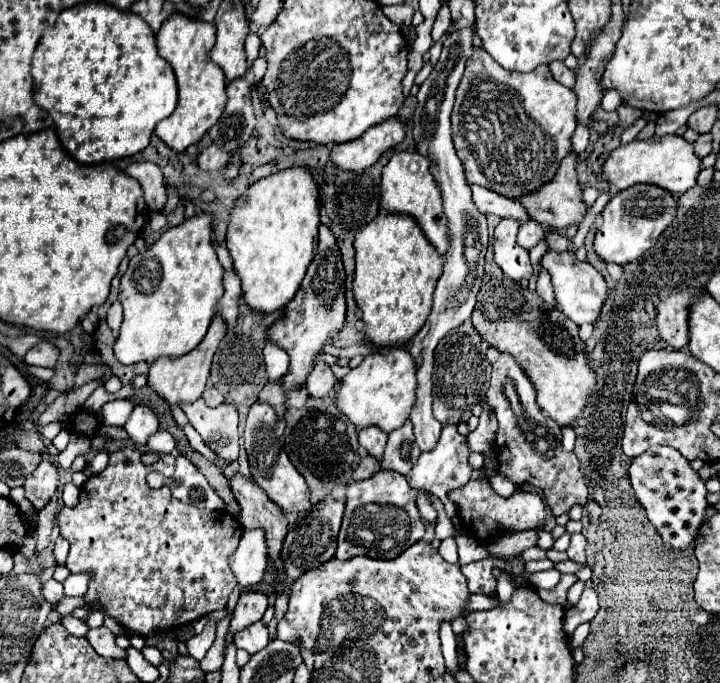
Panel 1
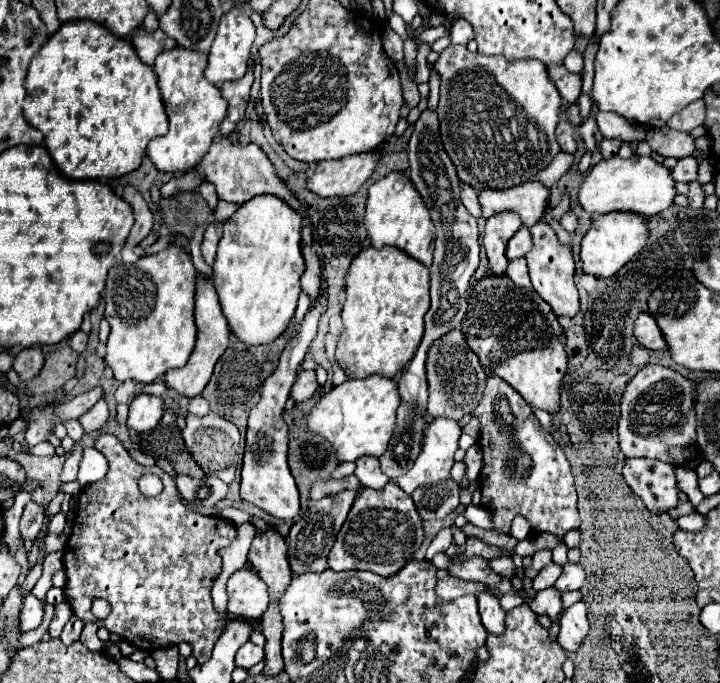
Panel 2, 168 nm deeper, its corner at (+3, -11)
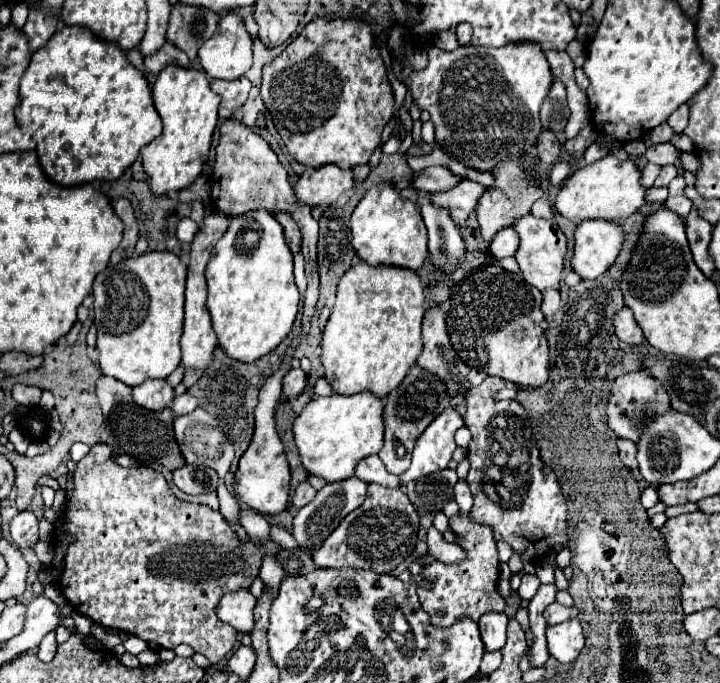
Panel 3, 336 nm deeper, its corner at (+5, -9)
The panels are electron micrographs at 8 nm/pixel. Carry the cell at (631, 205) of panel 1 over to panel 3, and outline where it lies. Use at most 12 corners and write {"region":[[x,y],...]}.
{"region":[[619,224],[575,228],[571,266],[595,280],[615,262]]}

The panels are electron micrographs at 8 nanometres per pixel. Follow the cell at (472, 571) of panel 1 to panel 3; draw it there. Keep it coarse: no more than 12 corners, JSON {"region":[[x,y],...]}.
{"region":[[483,614],[479,620],[483,648],[503,648],[505,614]]}

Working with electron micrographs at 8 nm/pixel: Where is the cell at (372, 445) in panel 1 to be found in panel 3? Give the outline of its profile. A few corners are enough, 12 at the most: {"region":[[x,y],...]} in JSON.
{"region":[[379,456],[359,462],[355,476],[367,484],[399,488],[399,476],[383,466]]}

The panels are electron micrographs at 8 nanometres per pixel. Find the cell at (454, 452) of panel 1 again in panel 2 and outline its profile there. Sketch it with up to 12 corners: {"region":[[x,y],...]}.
{"region":[[433,420],[413,468],[395,482],[407,494],[451,478],[461,426]]}

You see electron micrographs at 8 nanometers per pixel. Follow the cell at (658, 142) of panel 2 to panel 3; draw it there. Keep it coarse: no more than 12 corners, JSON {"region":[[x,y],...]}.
{"region":[[669,142],[647,148],[643,156],[657,166],[679,162]]}

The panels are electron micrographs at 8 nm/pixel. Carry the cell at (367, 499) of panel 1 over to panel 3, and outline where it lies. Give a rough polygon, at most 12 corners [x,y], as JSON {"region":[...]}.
{"region":[[403,490],[365,502],[313,554],[319,568],[395,570],[417,544]]}

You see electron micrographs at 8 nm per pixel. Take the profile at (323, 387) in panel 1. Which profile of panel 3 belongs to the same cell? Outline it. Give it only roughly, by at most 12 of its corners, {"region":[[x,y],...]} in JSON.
{"region":[[301,368],[283,378],[283,394],[299,396],[307,384]]}

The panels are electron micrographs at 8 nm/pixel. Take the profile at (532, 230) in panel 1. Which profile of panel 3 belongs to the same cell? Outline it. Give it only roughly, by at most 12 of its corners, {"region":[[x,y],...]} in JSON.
{"region":[[503,228],[489,242],[489,254],[503,260],[515,254],[519,238]]}

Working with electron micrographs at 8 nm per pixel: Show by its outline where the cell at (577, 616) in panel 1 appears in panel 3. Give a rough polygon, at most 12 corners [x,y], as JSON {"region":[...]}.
{"region":[[579,620],[547,626],[549,654],[577,660],[585,638]]}

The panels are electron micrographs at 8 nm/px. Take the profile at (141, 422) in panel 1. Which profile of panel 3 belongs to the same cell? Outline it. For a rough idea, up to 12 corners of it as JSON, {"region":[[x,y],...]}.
{"region":[[145,380],[133,388],[135,404],[163,410],[173,398],[167,380]]}

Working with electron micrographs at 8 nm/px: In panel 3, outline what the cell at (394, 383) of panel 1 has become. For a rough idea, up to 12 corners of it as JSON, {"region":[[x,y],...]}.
{"region":[[331,394],[293,422],[307,474],[329,484],[383,446],[383,398]]}

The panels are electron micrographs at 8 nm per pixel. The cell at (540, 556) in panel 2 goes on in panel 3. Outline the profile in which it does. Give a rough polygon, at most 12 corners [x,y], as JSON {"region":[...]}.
{"region":[[523,576],[519,598],[531,600],[537,594],[541,582],[537,576]]}

